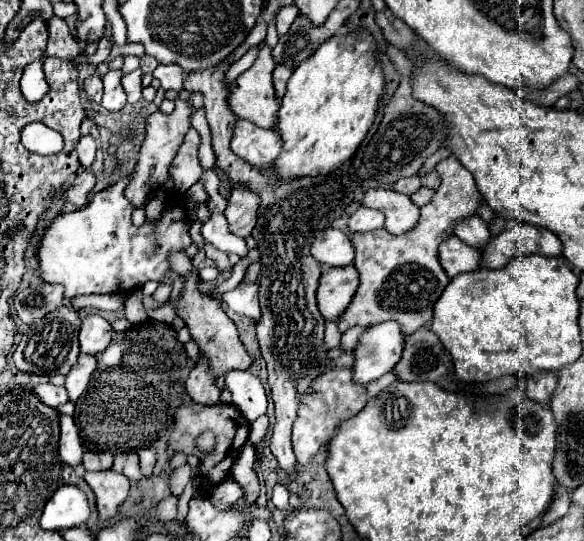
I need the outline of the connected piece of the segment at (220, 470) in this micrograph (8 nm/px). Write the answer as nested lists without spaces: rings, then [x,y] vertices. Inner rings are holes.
[[[192,403],[192,405],[184,405],[180,407],[180,411],[176,411],[176,431],[170,435],[170,455],[174,455],[176,451],[184,451],[186,455],[196,455],[200,457],[204,469],[202,469],[202,487],[206,487],[208,483],[216,483],[220,481],[232,467],[234,459],[238,457],[242,445],[248,439],[248,431],[250,431],[250,423],[240,415],[240,411],[234,405],[200,405],[200,403]],[[204,431],[212,431],[216,435],[216,445],[210,453],[204,453],[196,447],[196,439],[204,433]]]

